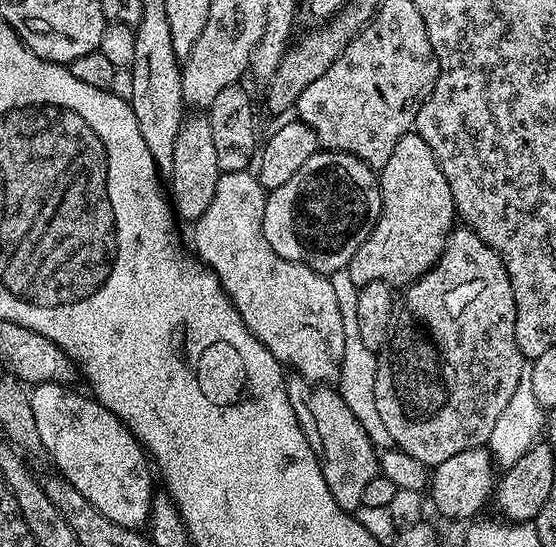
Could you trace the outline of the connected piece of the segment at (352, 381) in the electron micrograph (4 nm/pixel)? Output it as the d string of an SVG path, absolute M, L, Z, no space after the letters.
M340 269L331 274L330 280L342 311L342 331L344 332L342 363L338 378L340 398L350 407L350 411L354 411L354 419L358 419L358 423L362 423L362 431L366 431L366 435L373 445L377 447L391 446L390 431L386 431L386 427L382 423L382 414L378 412L378 399L374 399L374 383L378 375L376 366L378 354L370 351L370 347L366 347L366 343L362 343L362 334L358 327L358 287L354 283L354 279L350 279L347 269Z

